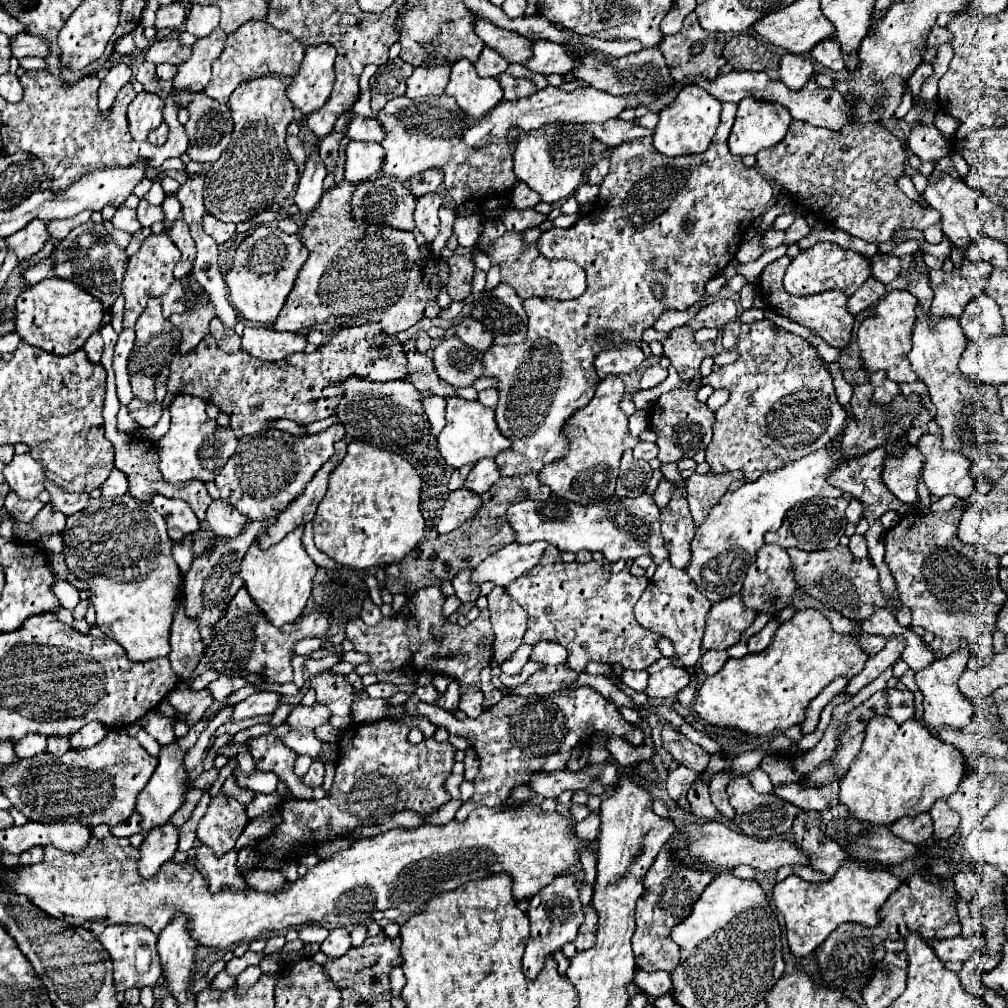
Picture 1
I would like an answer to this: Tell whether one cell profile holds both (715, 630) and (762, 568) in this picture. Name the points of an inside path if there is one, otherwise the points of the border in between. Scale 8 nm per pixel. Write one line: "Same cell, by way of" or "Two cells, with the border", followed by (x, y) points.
Two cells, with the border (741, 593), (741, 595), (743, 596), (744, 604), (749, 609), (757, 610), (758, 613)

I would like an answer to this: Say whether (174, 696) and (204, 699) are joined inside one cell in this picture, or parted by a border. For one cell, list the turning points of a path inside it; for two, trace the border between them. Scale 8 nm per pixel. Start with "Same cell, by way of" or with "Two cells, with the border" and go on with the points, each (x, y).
Same cell, by way of (190, 699)

